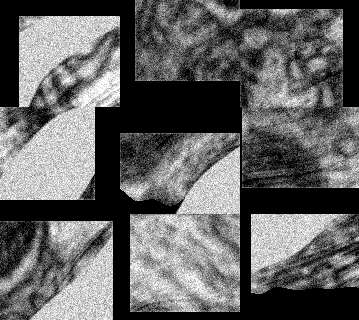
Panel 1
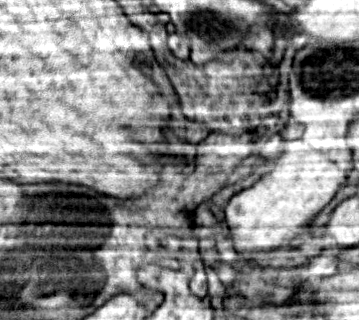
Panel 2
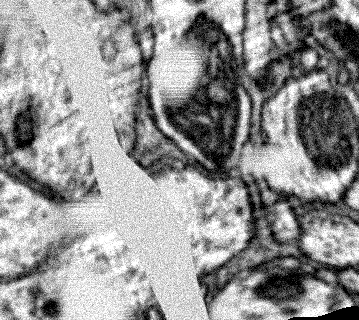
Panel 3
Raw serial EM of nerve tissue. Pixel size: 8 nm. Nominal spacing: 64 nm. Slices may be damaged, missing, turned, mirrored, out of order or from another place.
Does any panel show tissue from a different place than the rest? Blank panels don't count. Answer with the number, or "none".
3

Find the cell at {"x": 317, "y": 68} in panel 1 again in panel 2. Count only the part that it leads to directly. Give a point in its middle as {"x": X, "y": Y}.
{"x": 326, "y": 264}

